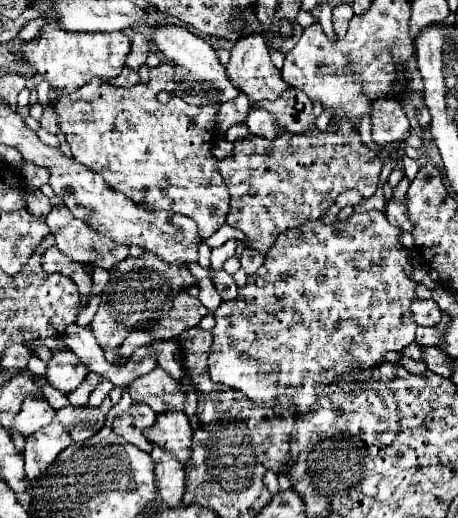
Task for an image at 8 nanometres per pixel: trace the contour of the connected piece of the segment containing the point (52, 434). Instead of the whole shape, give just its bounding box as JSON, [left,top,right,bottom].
[24,420,72,478]

